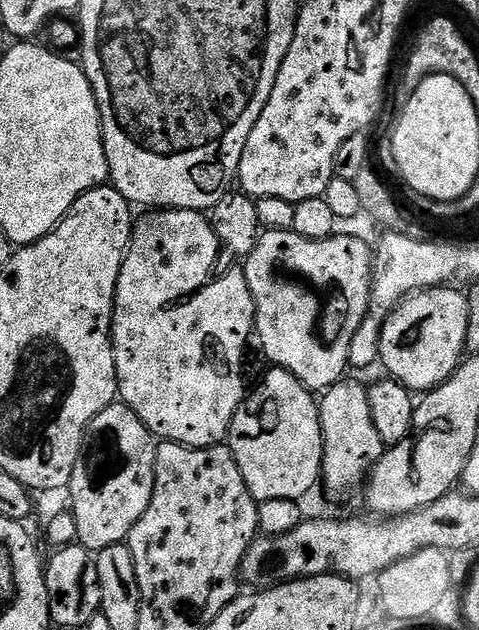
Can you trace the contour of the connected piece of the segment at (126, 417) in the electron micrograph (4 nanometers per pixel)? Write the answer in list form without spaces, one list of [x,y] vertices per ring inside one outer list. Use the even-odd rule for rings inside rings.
[[[116,400],[105,407],[96,416],[94,429],[103,426],[115,426],[115,434],[119,434],[119,450],[123,450],[123,474],[103,490],[103,494],[69,494],[69,510],[77,520],[77,542],[86,550],[98,552],[126,543],[131,535],[133,524],[145,516],[145,508],[149,508],[149,500],[153,500],[153,484],[155,483],[155,448],[157,439],[145,428],[145,424],[121,400]]]

